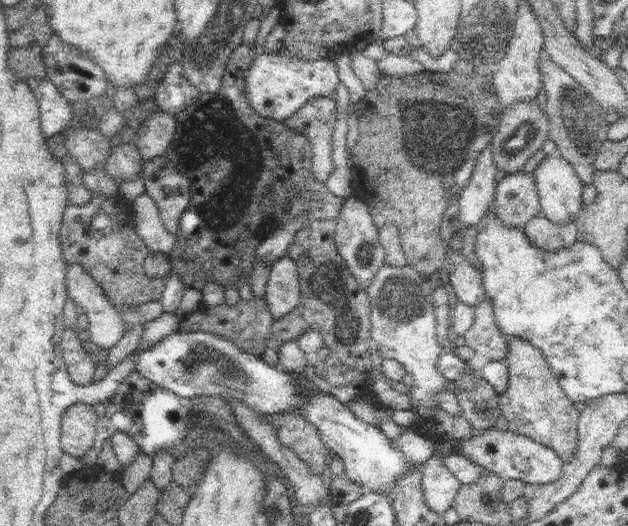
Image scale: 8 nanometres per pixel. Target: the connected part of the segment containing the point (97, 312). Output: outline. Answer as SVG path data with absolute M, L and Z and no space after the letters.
M67 263L67 275L65 275L65 289L67 289L67 295L69 299L73 301L73 305L79 309L79 313L85 317L87 321L87 333L91 337L91 343L95 347L101 347L101 349L107 349L111 351L111 347L121 341L121 337L125 335L125 323L121 321L121 313L119 309L115 309L107 295L103 293L101 285L97 285L97 281L93 281L93 277L83 269L83 265L79 263Z

